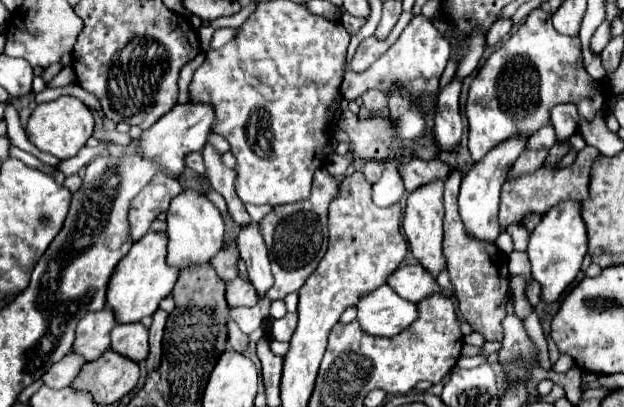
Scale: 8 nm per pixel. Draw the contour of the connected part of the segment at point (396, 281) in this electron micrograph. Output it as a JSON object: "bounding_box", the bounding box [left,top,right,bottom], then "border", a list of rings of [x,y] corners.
{"bounding_box":[388,264,450,302],"border":[[[420,264],[414,266],[402,266],[398,268],[398,272],[394,272],[394,276],[390,276],[388,284],[406,300],[414,300],[420,302],[430,294],[440,294],[440,296],[450,296],[448,290],[444,290],[436,278],[422,268]]]}

